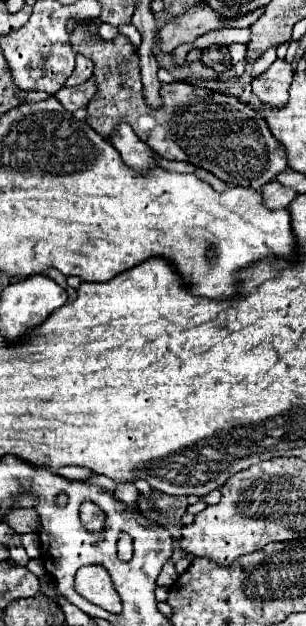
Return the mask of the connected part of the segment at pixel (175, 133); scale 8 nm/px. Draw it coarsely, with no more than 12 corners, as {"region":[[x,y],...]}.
{"region":[[70,33],[94,61],[86,123],[260,189],[288,169],[262,115],[176,81],[144,99],[128,37]]}

